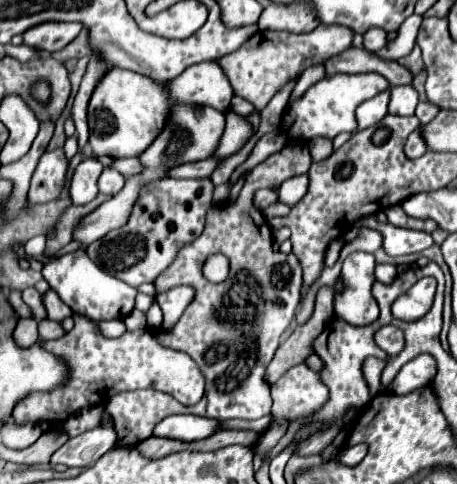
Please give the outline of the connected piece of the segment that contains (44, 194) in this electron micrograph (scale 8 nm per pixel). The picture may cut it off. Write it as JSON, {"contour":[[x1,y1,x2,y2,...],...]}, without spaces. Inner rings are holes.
{"contour":[[62,149,46,151,40,157,40,163,32,175,30,193,28,193,30,203,40,205,58,199,66,183,66,171,68,171,68,159,64,151]]}

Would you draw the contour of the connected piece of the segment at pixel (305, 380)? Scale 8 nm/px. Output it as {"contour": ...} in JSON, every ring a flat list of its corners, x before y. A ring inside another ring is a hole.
{"contour":[[304,363,288,369,280,381,272,385,272,415,276,419,298,419,320,409,328,399,328,387]]}

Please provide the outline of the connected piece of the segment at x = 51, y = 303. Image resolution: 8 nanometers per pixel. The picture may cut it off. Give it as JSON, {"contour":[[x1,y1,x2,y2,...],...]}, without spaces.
{"contour":[[48,289,46,293,42,293,42,305,46,309,46,317,52,321,62,321,72,315,72,309,58,297,54,289]]}

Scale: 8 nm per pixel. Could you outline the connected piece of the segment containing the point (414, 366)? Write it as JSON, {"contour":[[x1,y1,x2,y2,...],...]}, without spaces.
{"contour":[[418,355,410,363,406,363,396,379,390,383,390,391,394,393,410,393,420,387,426,387,436,375,436,365,430,355]]}

